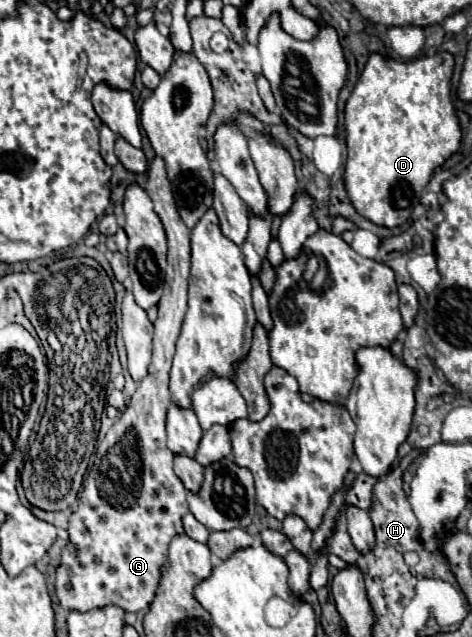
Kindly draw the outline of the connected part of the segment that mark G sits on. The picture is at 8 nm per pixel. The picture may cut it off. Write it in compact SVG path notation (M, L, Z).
M155 157L153 163L149 165L147 175L149 175L147 191L155 203L155 211L161 217L169 241L169 253L167 253L169 265L167 265L163 295L159 299L159 317L155 321L153 363L149 365L147 377L141 381L139 389L131 397L123 415L107 431L105 439L97 445L93 469L85 475L83 489L79 493L77 511L69 517L69 543L65 545L65 551L61 551L61 563L55 571L55 593L59 597L61 607L81 613L105 605L115 605L131 613L147 609L155 597L161 567L167 561L167 547L175 535L183 533L181 517L189 511L185 499L187 491L181 479L173 471L173 453L165 445L165 415L171 403L169 367L173 361L173 347L177 343L177 335L181 333L181 323L187 311L187 285L189 285L189 269L191 269L189 229L185 227L185 223L181 221L175 209L171 183L165 171L165 161L161 157Z

